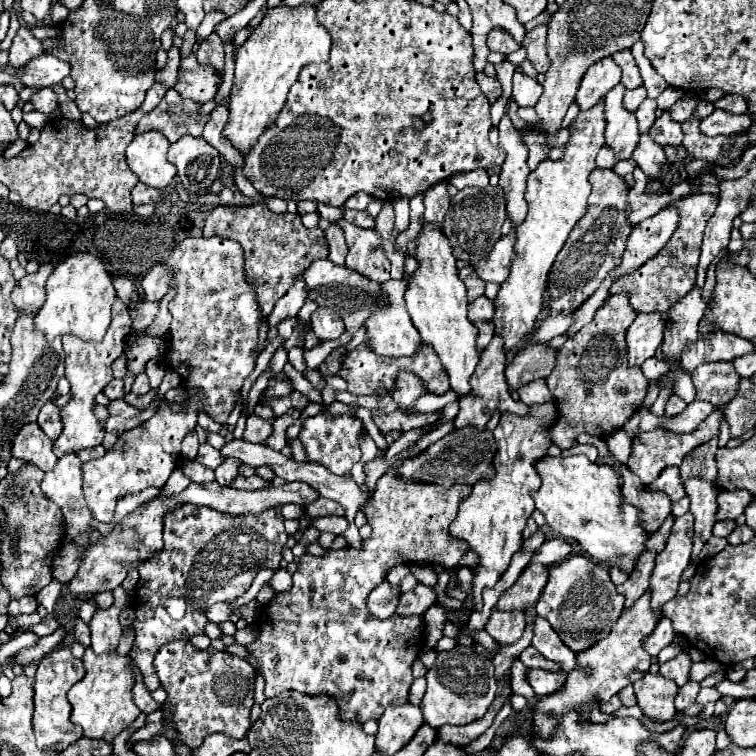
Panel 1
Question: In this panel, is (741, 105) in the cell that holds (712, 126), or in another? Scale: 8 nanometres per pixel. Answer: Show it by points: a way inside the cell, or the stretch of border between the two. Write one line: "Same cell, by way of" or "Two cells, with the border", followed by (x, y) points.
Two cells, with the border (716, 109), (724, 110), (724, 112), (729, 112), (735, 115), (740, 115), (741, 113), (749, 113)

